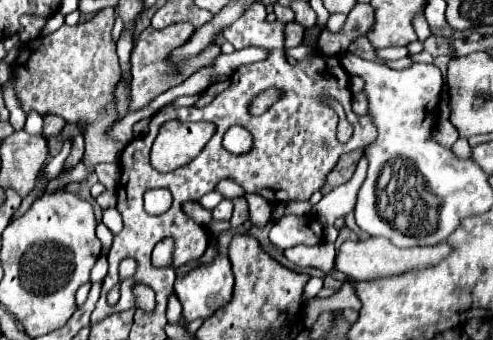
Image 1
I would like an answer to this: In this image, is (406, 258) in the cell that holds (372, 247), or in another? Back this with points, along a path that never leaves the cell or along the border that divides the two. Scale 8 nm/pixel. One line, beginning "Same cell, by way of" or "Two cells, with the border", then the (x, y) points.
Same cell, by way of (389, 254)

